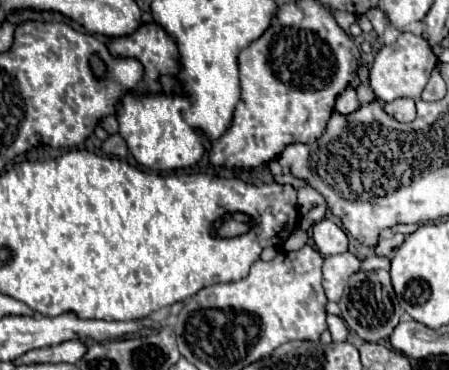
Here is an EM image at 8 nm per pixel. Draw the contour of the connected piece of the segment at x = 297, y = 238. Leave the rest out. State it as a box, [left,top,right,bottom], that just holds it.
[283,229,307,251]

